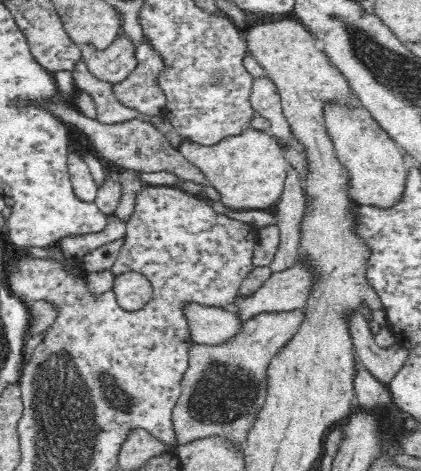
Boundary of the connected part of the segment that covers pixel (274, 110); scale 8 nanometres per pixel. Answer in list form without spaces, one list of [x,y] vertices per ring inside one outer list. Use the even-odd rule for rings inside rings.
[[[259,78],[254,82],[250,103],[255,114],[270,122],[270,133],[278,138],[278,143],[294,141],[289,125],[282,113],[280,95],[275,84],[268,78]]]

